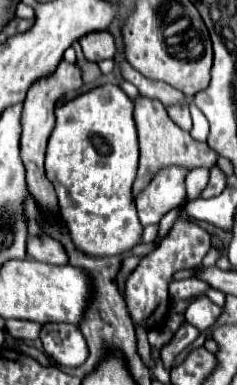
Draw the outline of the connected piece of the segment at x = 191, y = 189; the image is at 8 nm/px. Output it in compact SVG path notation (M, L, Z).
M198 168L198 170L192 170L188 176L186 176L186 188L188 188L188 200L198 200L202 190L208 186L208 176L210 172L206 168Z

